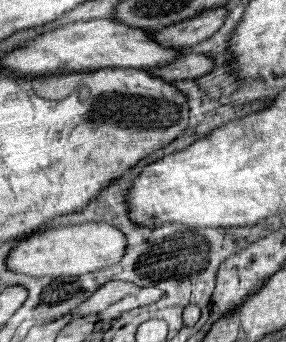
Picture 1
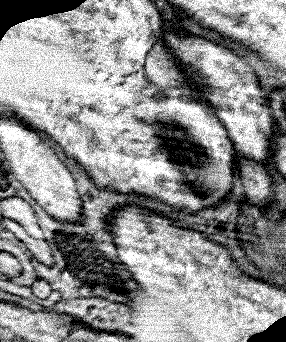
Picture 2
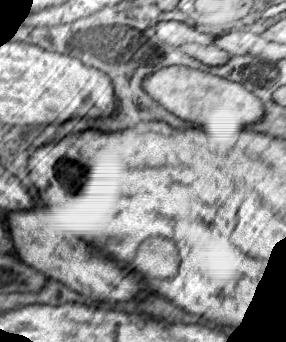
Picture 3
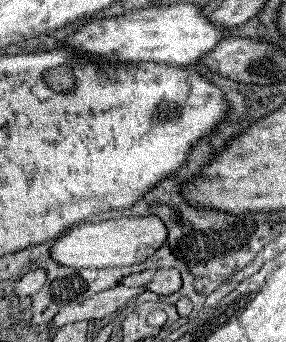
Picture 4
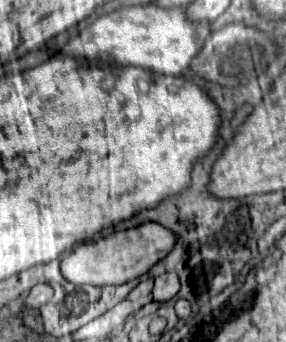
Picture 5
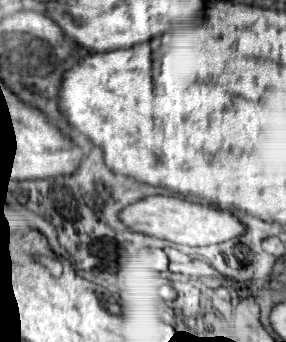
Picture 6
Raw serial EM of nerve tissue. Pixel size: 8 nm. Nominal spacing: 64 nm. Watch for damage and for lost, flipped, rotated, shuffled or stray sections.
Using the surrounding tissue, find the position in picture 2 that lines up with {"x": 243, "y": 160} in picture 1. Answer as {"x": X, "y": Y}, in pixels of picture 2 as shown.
{"x": 195, "y": 272}

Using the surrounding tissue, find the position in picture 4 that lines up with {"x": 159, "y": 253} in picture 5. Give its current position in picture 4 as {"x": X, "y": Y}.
{"x": 161, "y": 243}

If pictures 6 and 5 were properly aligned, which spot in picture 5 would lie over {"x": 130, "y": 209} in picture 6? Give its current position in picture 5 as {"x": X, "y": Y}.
{"x": 178, "y": 231}

